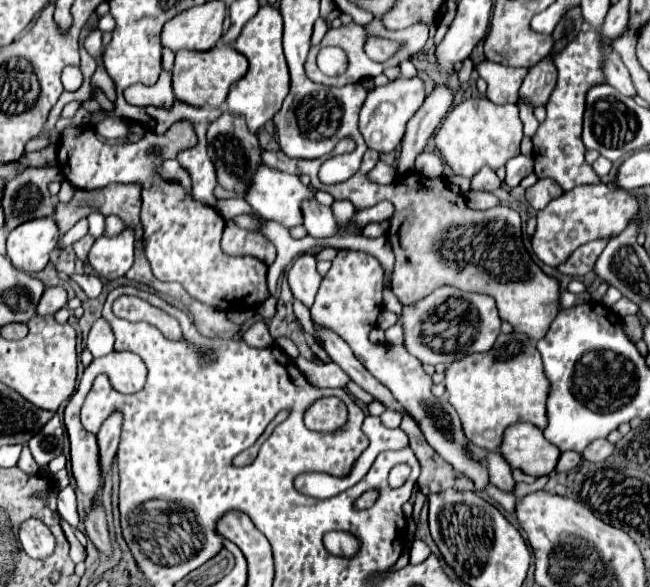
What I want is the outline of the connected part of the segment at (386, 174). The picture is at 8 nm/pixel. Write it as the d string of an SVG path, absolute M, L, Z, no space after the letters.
M379 161L368 173L368 179L382 185L392 183L397 177L397 167L393 164L386 164Z

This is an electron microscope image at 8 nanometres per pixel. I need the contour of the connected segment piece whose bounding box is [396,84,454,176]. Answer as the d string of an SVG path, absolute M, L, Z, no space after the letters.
M446 84L434 86L434 90L428 94L422 108L414 114L414 118L408 122L406 136L402 142L400 156L396 160L398 164L398 176L414 172L414 160L424 150L428 138L434 134L446 112L450 110L454 102L454 92Z

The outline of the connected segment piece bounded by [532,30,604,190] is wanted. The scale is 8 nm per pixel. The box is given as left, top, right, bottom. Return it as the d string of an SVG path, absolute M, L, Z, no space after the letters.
M594 30L580 32L574 42L570 42L564 50L554 54L554 64L558 70L558 84L546 104L546 120L540 124L538 132L534 134L534 162L536 162L536 176L538 178L552 178L560 184L562 190L572 190L582 184L598 184L600 178L592 170L592 166L584 160L584 144L580 138L580 126L584 116L584 94L588 86L598 86L604 82L604 52L602 52L602 38Z

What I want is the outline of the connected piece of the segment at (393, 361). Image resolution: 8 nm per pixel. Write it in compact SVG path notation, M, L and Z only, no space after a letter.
M340 250L338 256L332 260L332 268L322 280L322 286L318 290L316 302L310 308L312 322L320 328L328 328L336 332L360 358L364 368L380 380L394 398L406 408L406 412L416 418L422 434L426 436L426 442L446 460L452 462L452 466L474 480L476 492L484 492L490 478L486 466L472 460L466 454L466 436L462 432L460 418L456 410L448 404L446 396L434 398L432 396L432 378L424 372L422 362L418 358L412 358L404 346L392 346L392 344L372 344L369 340L370 331L377 326L378 314L382 312L382 278L384 270L376 258L364 252L356 250Z

